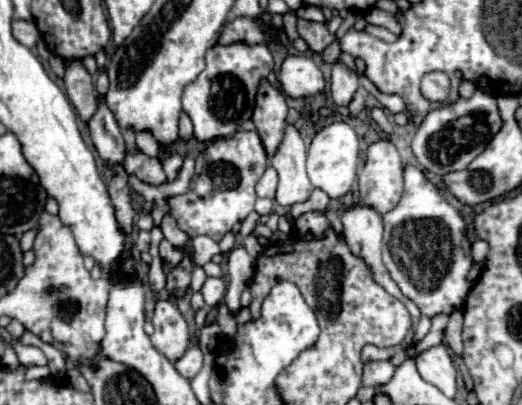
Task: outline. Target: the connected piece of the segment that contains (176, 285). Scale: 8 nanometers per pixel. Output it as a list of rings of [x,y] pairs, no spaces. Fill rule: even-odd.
[[[183,258],[183,262],[175,270],[169,270],[167,266],[163,266],[163,268],[165,268],[165,274],[167,274],[167,290],[183,294],[189,288],[193,262],[189,258]]]

